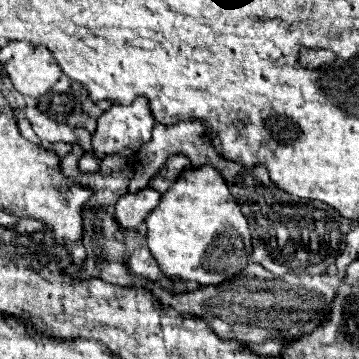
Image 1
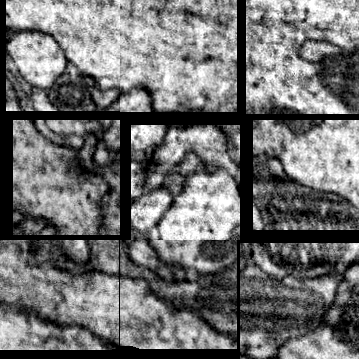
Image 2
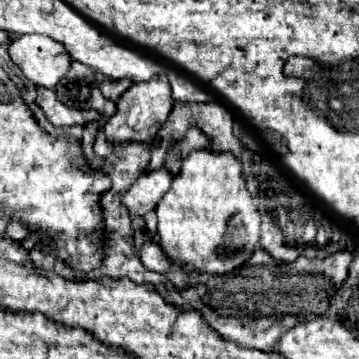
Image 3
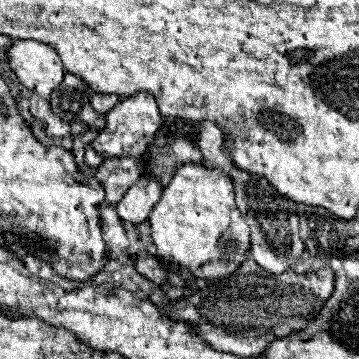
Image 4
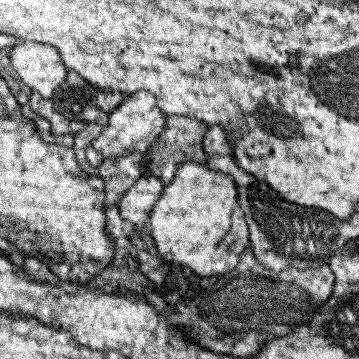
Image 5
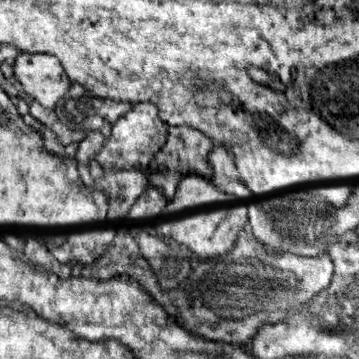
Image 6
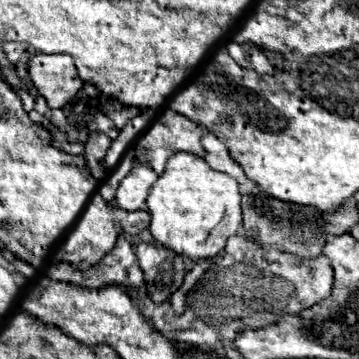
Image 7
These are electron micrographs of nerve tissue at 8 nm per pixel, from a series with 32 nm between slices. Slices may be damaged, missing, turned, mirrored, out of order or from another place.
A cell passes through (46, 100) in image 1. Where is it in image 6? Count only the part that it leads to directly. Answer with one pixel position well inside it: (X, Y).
(77, 111)

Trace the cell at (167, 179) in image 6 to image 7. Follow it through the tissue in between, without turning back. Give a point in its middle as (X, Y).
(168, 132)

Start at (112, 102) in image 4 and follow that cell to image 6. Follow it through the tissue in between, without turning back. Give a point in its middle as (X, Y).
(113, 113)

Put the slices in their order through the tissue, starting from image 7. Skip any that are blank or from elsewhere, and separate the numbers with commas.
7, 6, 5, 4, 3, 2, 1

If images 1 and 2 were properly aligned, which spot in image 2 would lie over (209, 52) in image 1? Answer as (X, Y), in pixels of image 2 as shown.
(206, 44)

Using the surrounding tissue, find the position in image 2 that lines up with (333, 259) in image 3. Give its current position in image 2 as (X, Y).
(319, 279)

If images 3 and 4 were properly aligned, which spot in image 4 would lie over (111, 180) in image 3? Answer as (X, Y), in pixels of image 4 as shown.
(102, 191)

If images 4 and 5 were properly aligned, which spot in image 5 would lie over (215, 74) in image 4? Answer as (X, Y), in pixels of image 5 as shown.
(215, 74)

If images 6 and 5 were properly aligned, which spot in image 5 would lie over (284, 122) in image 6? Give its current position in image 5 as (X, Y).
(283, 106)

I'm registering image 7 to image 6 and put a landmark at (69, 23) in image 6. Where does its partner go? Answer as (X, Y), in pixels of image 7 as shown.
(85, 23)

